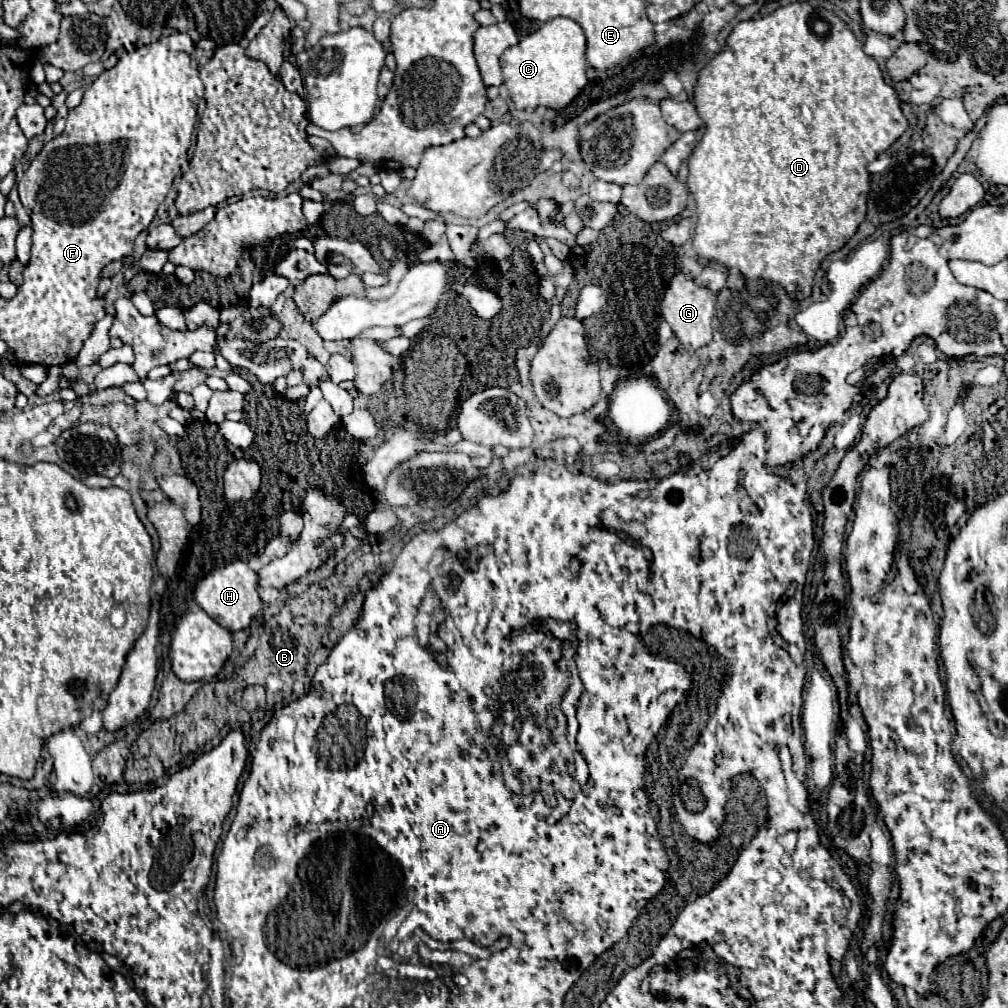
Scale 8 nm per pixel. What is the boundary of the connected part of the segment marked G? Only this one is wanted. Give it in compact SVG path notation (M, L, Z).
M681 272L673 276L673 280L669 282L669 288L665 290L665 296L661 300L661 316L663 320L671 326L675 338L679 340L679 344L693 354L695 350L699 350L701 346L711 342L713 336L713 318L715 318L715 300L717 296L707 290L707 288L699 288L693 280L687 280Z

